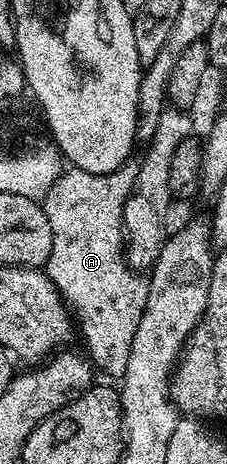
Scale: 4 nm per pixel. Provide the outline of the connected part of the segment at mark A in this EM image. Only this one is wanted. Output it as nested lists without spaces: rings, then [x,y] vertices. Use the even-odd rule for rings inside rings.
[[[125,163],[112,173],[91,173],[75,167],[68,167],[63,170],[60,178],[54,183],[52,189],[49,190],[47,196],[42,201],[46,215],[50,219],[50,231],[52,232],[52,247],[46,266],[48,278],[55,283],[56,290],[60,292],[60,296],[70,306],[71,312],[78,322],[78,333],[84,336],[85,347],[83,346],[83,348],[86,350],[93,366],[99,372],[101,369],[106,376],[116,377],[116,379],[123,378],[126,371],[126,363],[130,363],[130,343],[134,343],[134,331],[138,331],[138,319],[142,319],[142,311],[146,307],[146,295],[148,294],[147,280],[128,264],[124,251],[124,242],[126,240],[124,236],[124,204],[128,196],[131,195],[132,188],[136,185],[136,171],[137,166],[132,163]]]

